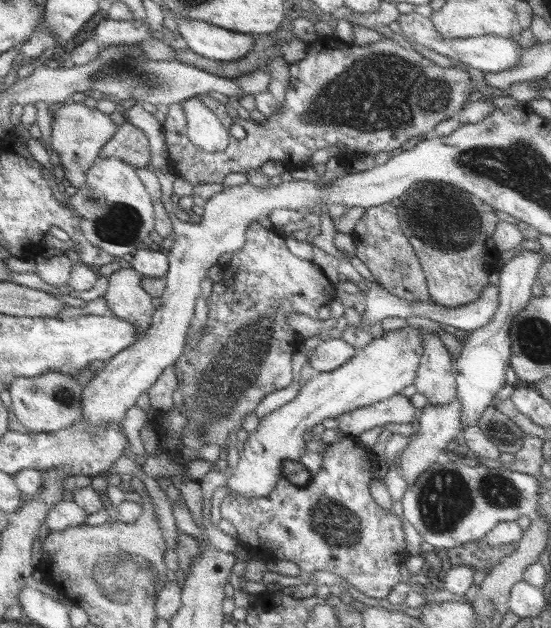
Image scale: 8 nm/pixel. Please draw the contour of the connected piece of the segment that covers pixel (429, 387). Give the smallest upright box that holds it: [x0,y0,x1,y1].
[413,330,456,406]

